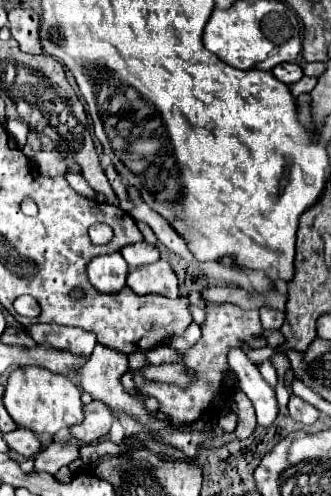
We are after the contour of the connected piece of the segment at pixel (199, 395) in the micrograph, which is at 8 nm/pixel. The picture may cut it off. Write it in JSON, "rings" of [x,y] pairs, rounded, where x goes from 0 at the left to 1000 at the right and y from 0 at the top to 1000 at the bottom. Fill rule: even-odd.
{"rings":[[[637,613],[625,617],[625,641],[607,653],[607,681],[565,706],[547,710],[547,734],[565,738],[583,770],[565,782],[541,782],[535,774],[486,774],[486,770],[438,770],[420,782],[426,798],[462,798],[480,810],[480,831],[505,839],[505,847],[529,859],[571,859],[613,839],[650,835],[644,823],[650,798],[680,790],[680,762],[692,762],[698,742],[686,734],[686,710],[698,702],[795,702],[807,698],[795,657],[782,645],[782,625],[734,625],[710,613]]]}

